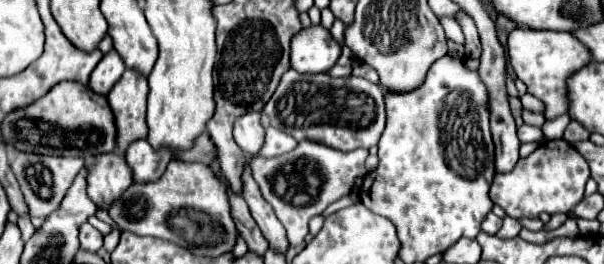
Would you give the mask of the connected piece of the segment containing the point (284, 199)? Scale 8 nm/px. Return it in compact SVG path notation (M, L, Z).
M303 140L297 148L281 158L253 158L253 178L257 180L263 198L273 206L275 216L287 230L287 240L291 246L303 244L305 236L309 234L307 222L313 216L319 216L331 202L347 196L353 188L357 176L365 176L365 158L367 150L353 150L353 152L339 152L321 144L313 144Z

